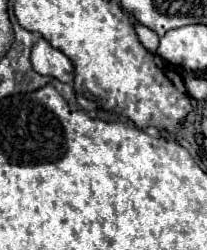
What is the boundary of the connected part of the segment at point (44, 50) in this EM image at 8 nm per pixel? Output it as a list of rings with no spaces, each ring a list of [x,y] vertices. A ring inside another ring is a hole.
[[[38,39],[32,47],[32,67],[36,73],[56,77],[62,83],[72,83],[74,79],[72,61],[68,61],[68,57],[54,49],[46,39]]]

